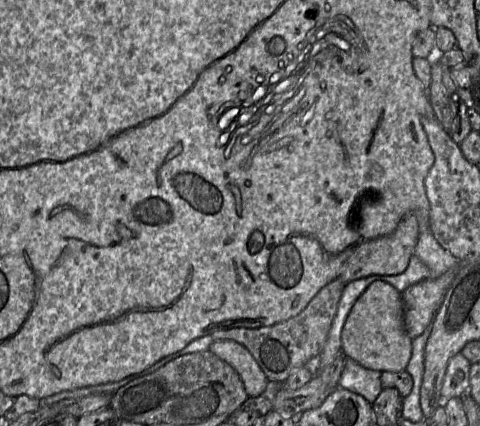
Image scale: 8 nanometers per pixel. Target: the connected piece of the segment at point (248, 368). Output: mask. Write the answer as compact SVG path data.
M233 340L214 341L208 351L232 366L240 376L248 397L264 392L268 379L250 352Z

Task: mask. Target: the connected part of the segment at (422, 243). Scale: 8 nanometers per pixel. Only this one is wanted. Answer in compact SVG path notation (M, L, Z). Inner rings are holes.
M431 230L419 234L414 254L428 267L429 278L437 278L461 264L456 257L437 242Z

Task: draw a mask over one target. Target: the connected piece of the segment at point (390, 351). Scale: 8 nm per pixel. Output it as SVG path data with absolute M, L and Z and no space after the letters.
M384 281L372 282L351 308L341 333L341 352L364 368L380 372L405 371L412 340L403 323L402 293Z

